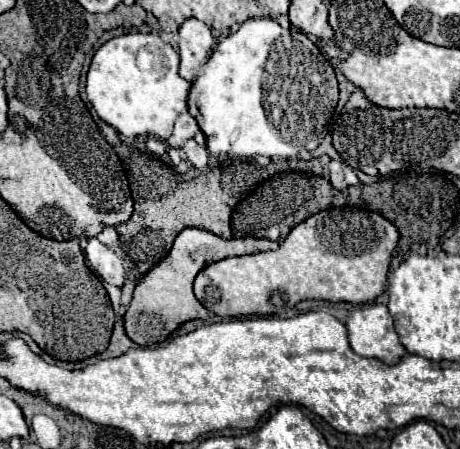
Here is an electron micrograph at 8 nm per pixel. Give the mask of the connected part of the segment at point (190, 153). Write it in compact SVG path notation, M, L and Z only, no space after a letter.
M190 139L190 141L186 141L182 149L184 149L186 157L192 161L192 165L194 165L196 169L200 169L200 171L202 171L202 169L208 165L208 151L206 151L204 147L196 145L192 139Z

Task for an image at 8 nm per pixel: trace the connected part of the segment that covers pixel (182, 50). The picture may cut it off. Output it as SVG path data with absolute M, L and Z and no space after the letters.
M186 19L180 27L178 53L180 53L180 77L192 81L200 67L208 61L214 47L214 37L208 25L198 19Z

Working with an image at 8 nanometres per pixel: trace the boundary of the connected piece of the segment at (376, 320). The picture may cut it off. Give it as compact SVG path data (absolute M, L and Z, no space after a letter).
M364 303L346 317L350 347L362 357L374 357L384 363L396 363L406 349L394 331L394 319L386 305Z

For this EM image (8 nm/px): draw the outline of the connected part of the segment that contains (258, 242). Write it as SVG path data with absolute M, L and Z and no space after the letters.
M184 229L174 245L172 251L164 261L160 261L134 289L132 303L124 315L124 329L126 335L142 347L150 347L156 343L162 343L174 333L180 325L192 319L208 319L206 307L194 297L192 283L194 277L208 265L226 259L226 257L236 257L236 255L252 255L260 251L270 251L278 249L278 243L270 239L241 237L232 239L222 239L210 231L204 229Z

